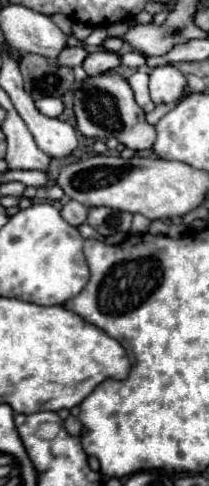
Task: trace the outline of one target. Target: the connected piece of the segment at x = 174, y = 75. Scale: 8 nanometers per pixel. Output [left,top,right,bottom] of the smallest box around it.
[149,64,187,104]

